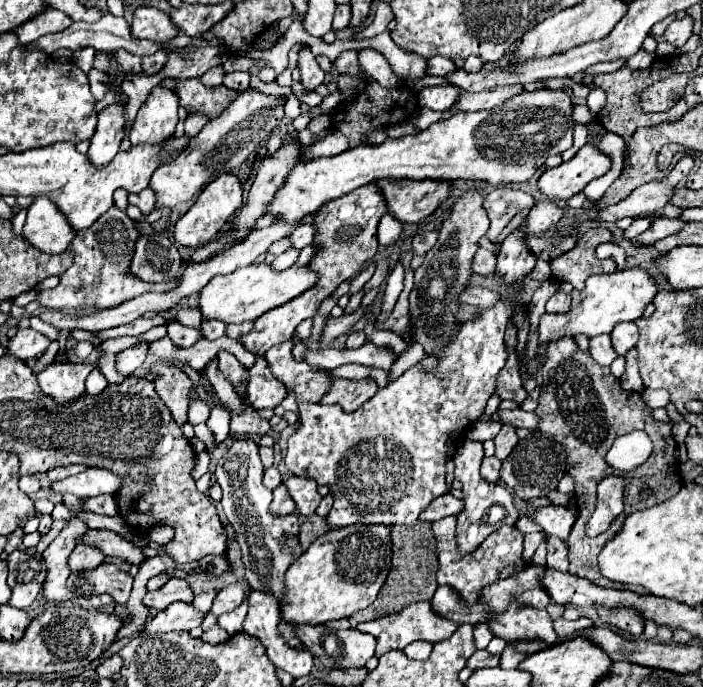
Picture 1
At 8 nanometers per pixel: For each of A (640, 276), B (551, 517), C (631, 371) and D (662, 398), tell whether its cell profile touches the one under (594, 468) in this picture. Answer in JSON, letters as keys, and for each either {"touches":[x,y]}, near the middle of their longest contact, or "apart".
{"A":{"touches":[559,339]},"B":{"touches":[572,525]},"C":{"touches":[625,389]},"D":{"touches":[644,401]}}

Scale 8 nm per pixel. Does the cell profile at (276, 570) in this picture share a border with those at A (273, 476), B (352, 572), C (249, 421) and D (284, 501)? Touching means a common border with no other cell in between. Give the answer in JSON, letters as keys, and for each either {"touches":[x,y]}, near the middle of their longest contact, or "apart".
{"A":{"touches":[263,482]},"B":{"touches":[284,575]},"C":{"touches":[243,435]},"D":{"touches":[275,514]}}

